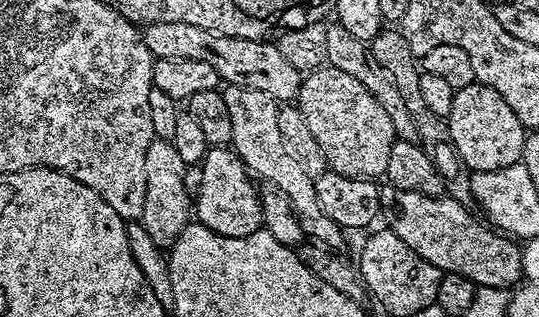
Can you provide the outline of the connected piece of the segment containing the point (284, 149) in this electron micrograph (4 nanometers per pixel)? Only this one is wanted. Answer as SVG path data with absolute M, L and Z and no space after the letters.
M226 85L221 90L224 104L228 106L228 115L232 118L232 146L238 158L245 163L246 168L250 170L255 178L263 177L261 180L267 185L275 185L280 187L280 191L288 194L288 199L292 202L292 207L298 216L298 222L302 227L303 234L311 242L317 243L331 251L341 250L342 237L344 231L336 224L328 215L324 215L324 211L320 207L320 199L316 199L316 187L314 186L314 178L308 175L308 171L304 171L304 167L296 160L296 155L292 155L292 151L288 151L288 143L284 143L283 137L280 135L280 108L279 102L274 100L272 95L268 95L264 91L256 91L253 87L240 87L239 85Z

